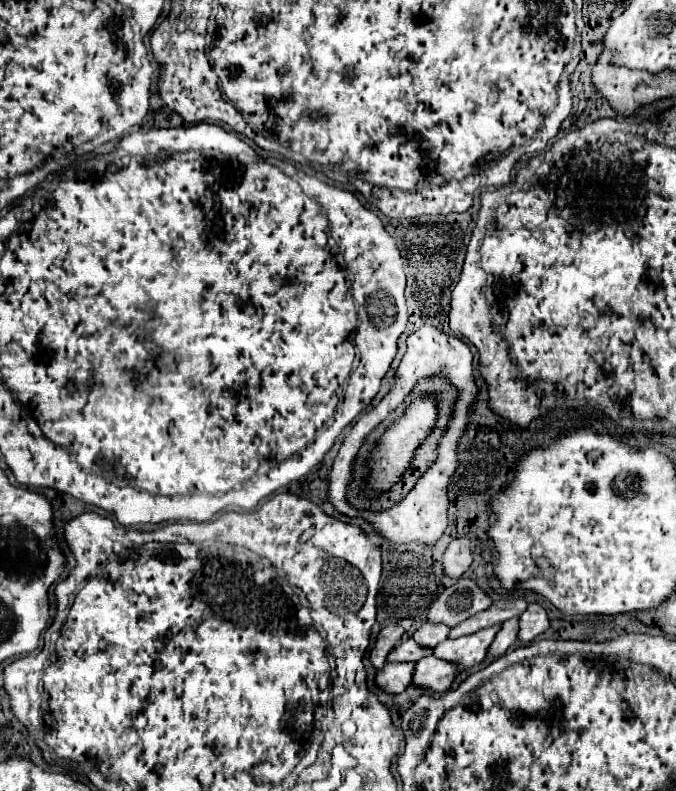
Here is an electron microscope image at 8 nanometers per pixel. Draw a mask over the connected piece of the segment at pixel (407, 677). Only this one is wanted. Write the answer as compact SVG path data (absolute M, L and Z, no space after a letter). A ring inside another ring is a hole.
M384 664L374 676L374 684L388 694L400 694L410 686L414 664Z

